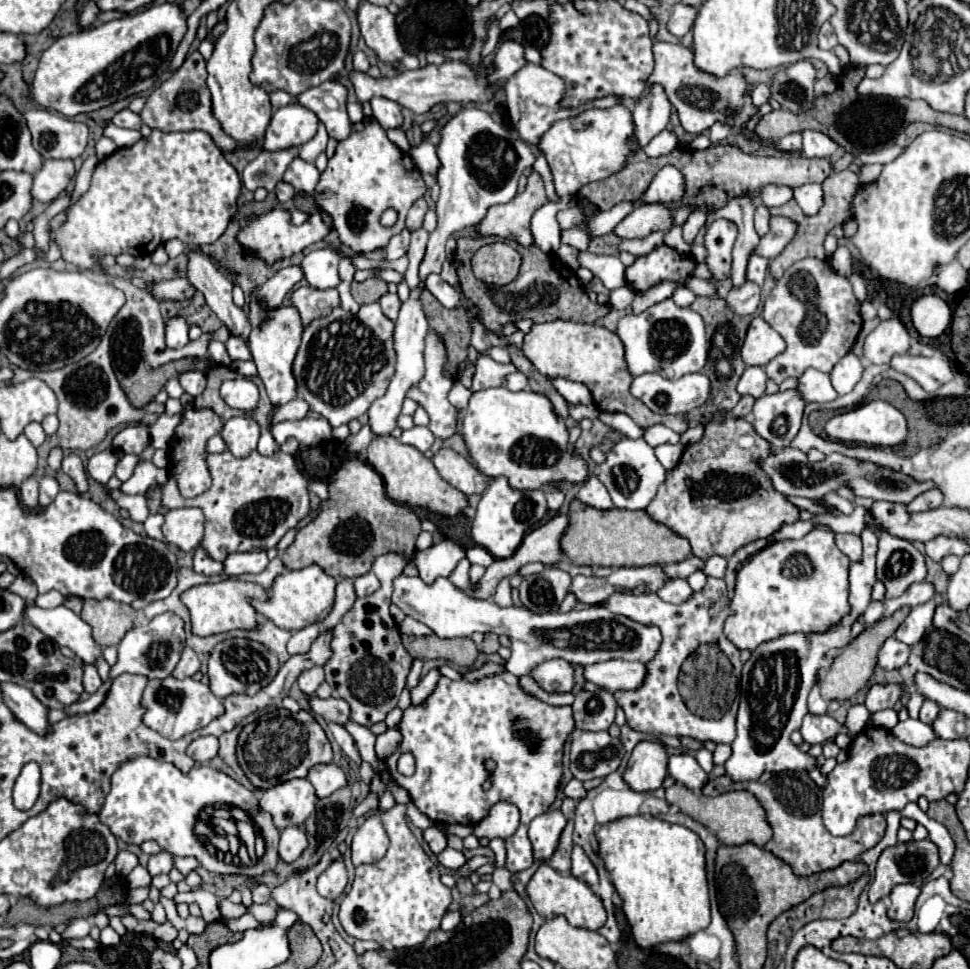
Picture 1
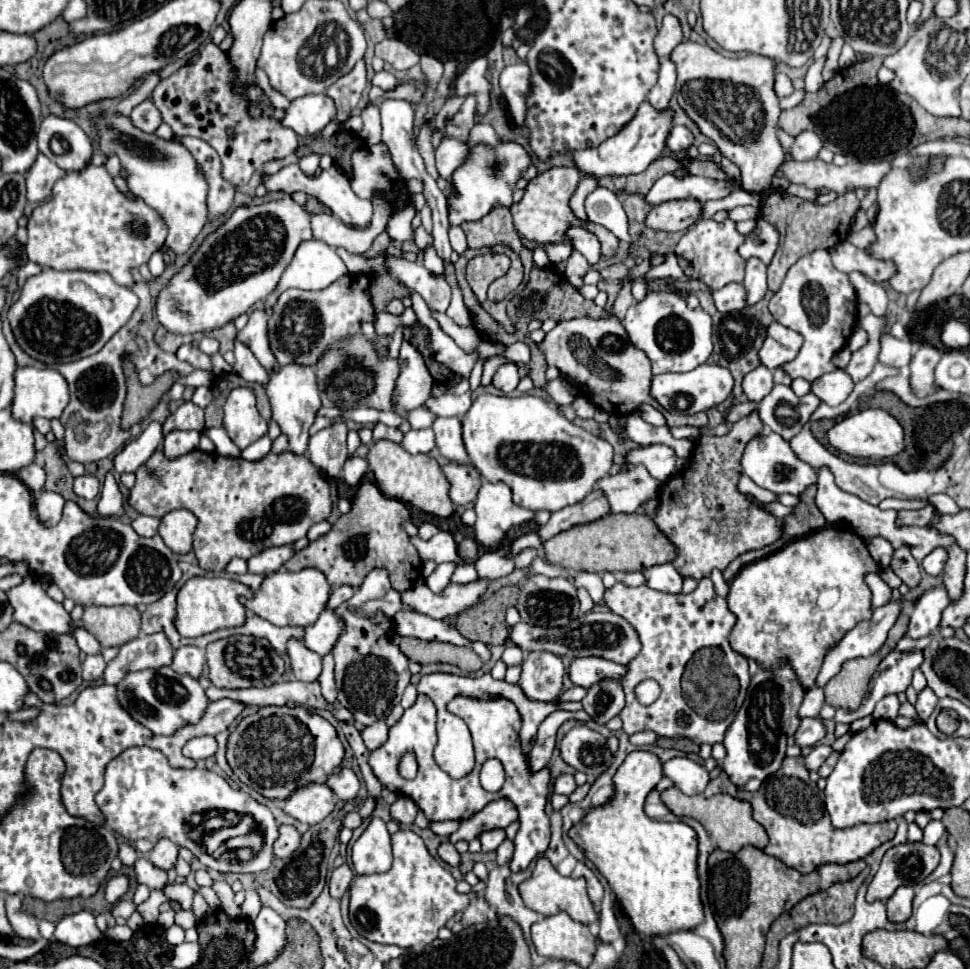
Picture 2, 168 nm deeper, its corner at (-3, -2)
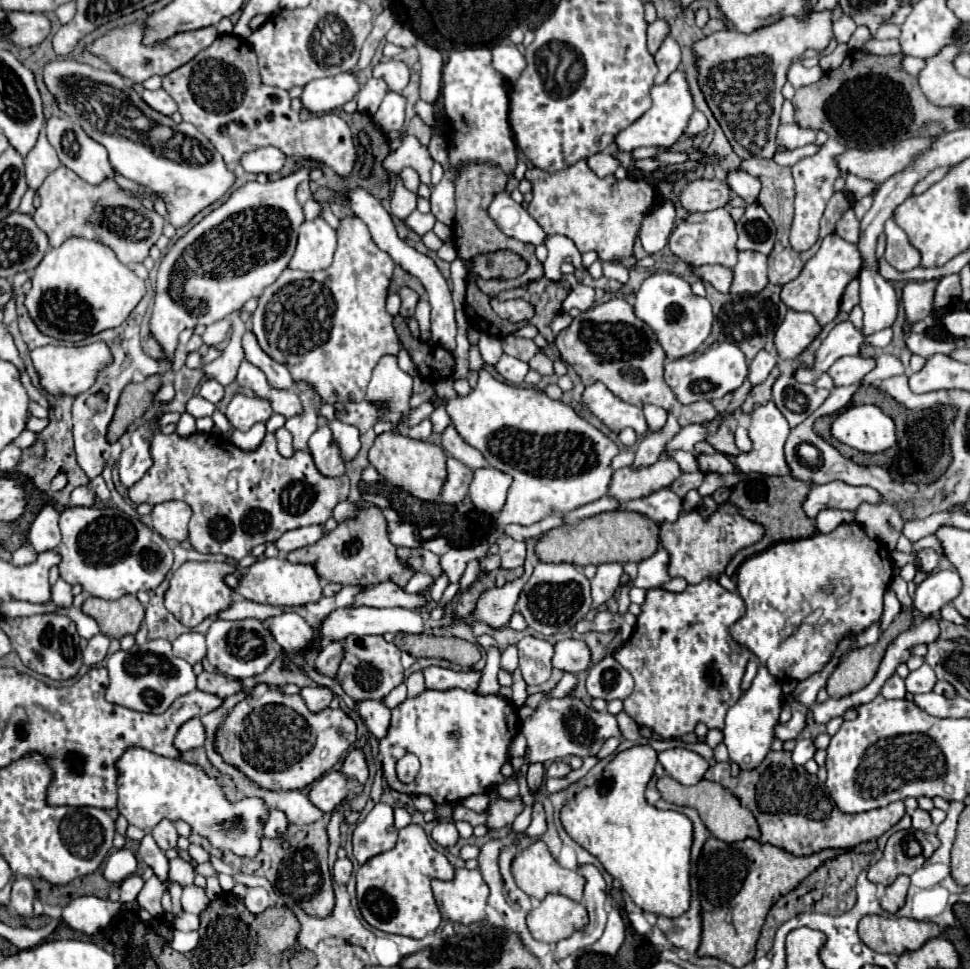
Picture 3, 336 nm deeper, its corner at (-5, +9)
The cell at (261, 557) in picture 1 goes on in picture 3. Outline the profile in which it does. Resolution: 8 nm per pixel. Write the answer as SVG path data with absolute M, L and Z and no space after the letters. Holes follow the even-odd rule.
M310 525L310 527L302 527L302 529L294 529L290 533L284 533L276 541L276 545L282 553L290 553L294 549L300 549L300 547L306 547L306 545L320 541L324 535L326 535L324 525Z

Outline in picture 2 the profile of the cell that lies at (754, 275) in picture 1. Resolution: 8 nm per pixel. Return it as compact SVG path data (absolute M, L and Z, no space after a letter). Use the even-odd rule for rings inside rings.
M750 258L746 264L744 286L748 292L748 304L756 304L766 294L766 264L762 260Z

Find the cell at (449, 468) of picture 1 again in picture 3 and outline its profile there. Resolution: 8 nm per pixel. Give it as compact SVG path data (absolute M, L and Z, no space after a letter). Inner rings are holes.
M448 457L448 477L442 485L440 501L446 505L458 505L468 495L468 487L472 481L472 469L456 461L454 457Z

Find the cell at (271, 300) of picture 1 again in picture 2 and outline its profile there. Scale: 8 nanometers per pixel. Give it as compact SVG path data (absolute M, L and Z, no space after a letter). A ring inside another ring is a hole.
M260 308L260 310L252 310L248 324L238 332L240 340L244 340L244 344L248 344L254 352L254 356L260 360L260 364L264 364L266 370L272 370L276 366L276 358L270 350L270 342L268 342L268 320L270 314Z

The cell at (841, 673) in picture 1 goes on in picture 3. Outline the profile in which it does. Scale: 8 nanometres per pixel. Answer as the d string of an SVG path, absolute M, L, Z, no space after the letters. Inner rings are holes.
M902 611L874 645L866 645L862 649L850 651L846 659L842 659L834 669L834 673L828 677L828 683L826 683L828 695L834 699L840 699L864 689L874 679L888 645L902 631L910 629L910 625L912 625L912 615L908 611Z

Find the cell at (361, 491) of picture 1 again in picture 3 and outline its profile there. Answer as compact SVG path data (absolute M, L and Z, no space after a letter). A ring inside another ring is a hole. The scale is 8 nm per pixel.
M378 507L372 509L364 509L358 513L358 517L350 519L350 521L342 521L334 531L326 533L326 537L322 537L322 541L318 541L318 545L308 545L302 549L294 549L288 553L288 561L290 563L308 563L316 569L318 577L330 583L340 583L340 585L376 585L382 581L396 581L398 587L404 587L408 583L408 579L412 577L412 569L406 569L400 561L398 555L394 553L394 545L388 541L388 533L386 533L386 519L382 515L382 511Z

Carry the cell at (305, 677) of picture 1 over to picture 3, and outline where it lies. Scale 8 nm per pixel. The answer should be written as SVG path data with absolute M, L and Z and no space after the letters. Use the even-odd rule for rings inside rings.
M292 611L268 617L266 625L284 653L290 653L290 649L306 649L306 641L310 641L310 633L314 633L312 627Z

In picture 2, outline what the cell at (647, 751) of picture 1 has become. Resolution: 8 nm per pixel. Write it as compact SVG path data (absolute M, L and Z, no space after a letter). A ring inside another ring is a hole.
M646 750L630 752L622 762L618 772L614 774L616 796L612 802L592 808L586 812L586 818L570 830L570 838L578 844L578 848L586 854L588 860L594 862L598 872L608 880L610 888L618 896L622 908L630 916L636 932L642 938L668 936L680 930L692 930L704 922L704 908L700 900L700 880L698 880L698 836L688 824L668 824L652 820L642 810L642 796L648 796L654 786L662 780L662 762L656 754L644 754Z

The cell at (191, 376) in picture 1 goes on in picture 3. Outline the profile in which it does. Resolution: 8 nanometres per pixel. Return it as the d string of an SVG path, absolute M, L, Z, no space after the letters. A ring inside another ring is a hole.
M206 379L202 385L200 385L200 395L204 399L208 399L210 403L218 403L222 397L224 397L224 387L216 381L216 379Z

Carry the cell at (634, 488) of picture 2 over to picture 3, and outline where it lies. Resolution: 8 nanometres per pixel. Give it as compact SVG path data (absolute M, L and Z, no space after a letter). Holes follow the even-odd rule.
M670 413L670 415L668 415L666 425L664 425L660 431L654 431L654 433L646 435L646 437L644 437L644 441L640 441L638 451L636 451L634 467L654 465L654 463L660 459L660 455L662 455L662 451L664 451L666 443L668 443L668 441L670 441L670 439L672 439L680 429L682 429L682 427L680 427L680 423L678 423L678 421L676 421L676 417Z

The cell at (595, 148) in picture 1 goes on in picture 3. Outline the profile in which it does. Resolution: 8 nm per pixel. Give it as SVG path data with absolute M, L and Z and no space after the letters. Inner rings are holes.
M674 71L666 83L662 85L654 85L652 87L652 107L638 119L634 121L630 127L626 127L618 137L616 143L620 147L620 151L632 153L636 147L672 147L680 135L684 133L690 115L694 113L694 99L686 81L686 73L684 71Z

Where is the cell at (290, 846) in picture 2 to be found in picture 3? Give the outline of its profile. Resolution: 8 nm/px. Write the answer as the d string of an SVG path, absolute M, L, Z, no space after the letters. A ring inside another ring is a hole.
M270 809L268 819L262 825L262 831L264 831L266 837L278 837L286 831L286 827L288 827L288 821L286 821L284 813L278 811L278 809Z

